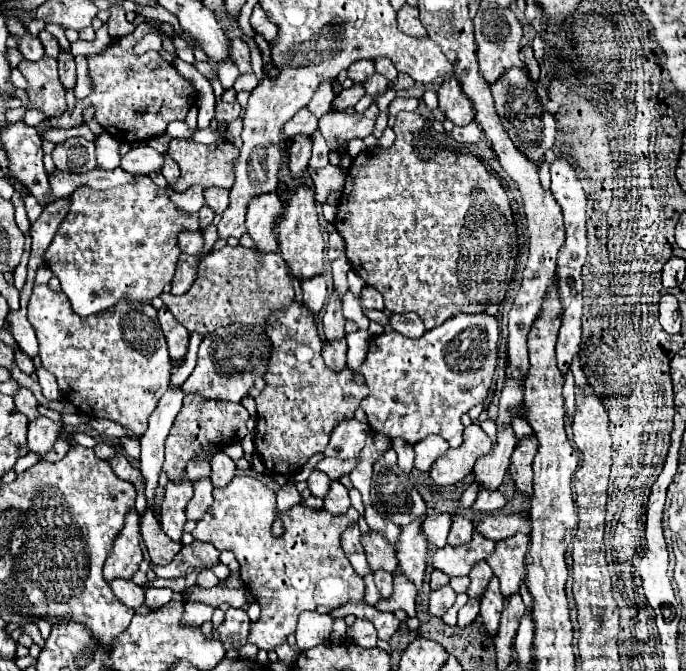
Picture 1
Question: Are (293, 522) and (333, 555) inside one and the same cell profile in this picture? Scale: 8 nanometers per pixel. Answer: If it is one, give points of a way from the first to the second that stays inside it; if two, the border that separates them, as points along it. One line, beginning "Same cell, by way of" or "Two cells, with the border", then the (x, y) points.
Same cell, by way of (310, 529)

